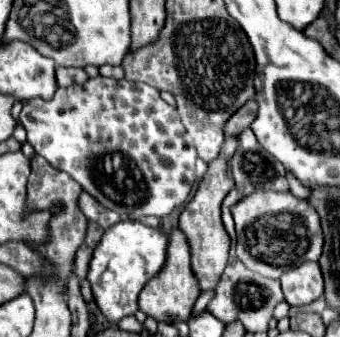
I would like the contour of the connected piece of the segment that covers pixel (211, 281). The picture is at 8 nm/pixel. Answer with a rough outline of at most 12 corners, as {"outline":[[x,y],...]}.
{"outline":[[227,137],[193,199],[179,215],[201,291],[213,291],[227,265],[221,201],[231,191]]}

